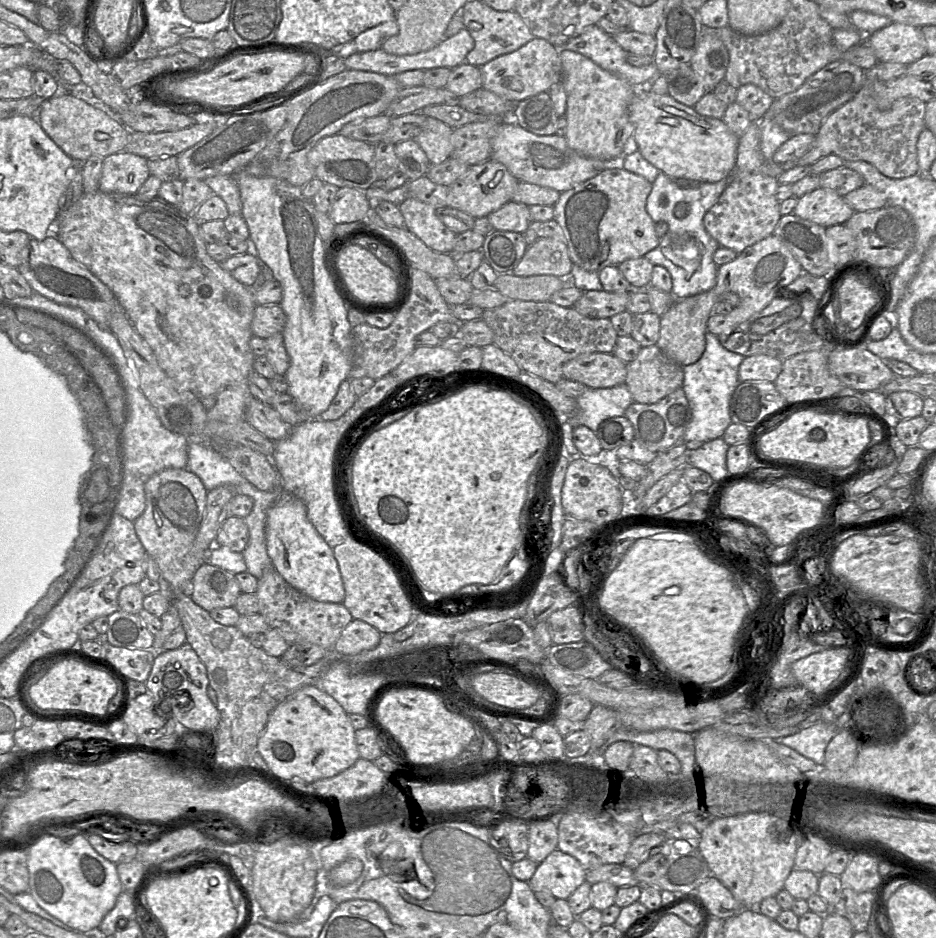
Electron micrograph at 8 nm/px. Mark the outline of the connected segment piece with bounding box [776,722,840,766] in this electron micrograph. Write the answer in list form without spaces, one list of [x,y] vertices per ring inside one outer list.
[[[816,722],[794,735],[786,736],[776,741],[813,760],[818,766],[823,766],[825,750],[839,729],[839,724]]]

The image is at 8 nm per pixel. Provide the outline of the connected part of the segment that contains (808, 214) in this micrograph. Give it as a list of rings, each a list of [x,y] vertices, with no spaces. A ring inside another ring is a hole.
[[[821,187],[798,198],[793,210],[793,214],[825,228],[846,223],[854,212],[842,196]]]

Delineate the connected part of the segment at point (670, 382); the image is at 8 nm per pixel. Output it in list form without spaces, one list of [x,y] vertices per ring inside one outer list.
[[[657,345],[641,347],[636,359],[627,364],[625,384],[637,403],[656,403],[682,387],[683,380],[683,366],[669,359]]]

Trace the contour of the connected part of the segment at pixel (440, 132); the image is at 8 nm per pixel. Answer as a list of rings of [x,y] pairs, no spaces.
[[[426,117],[422,132],[414,140],[427,155],[430,165],[440,164],[451,157],[453,131],[444,122]]]

